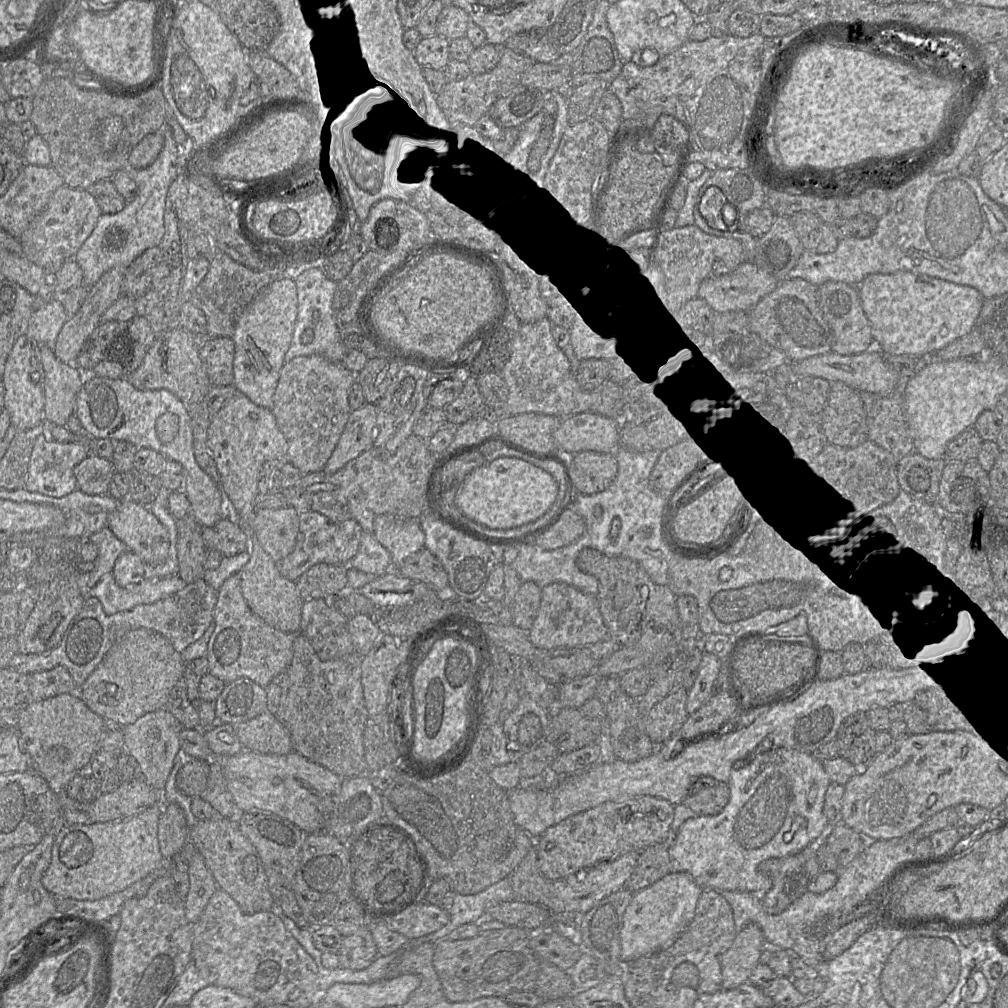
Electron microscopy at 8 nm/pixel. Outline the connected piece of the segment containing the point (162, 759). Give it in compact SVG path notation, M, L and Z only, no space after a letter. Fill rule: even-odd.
M165 708L147 713L134 723L122 728L124 751L137 760L143 779L157 791L163 791L173 769L175 758L181 751L179 734L182 728L179 721Z

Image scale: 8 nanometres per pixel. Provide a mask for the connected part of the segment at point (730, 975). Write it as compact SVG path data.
M748 924L740 930L720 960L722 989L729 990L749 982L754 967L759 964L764 937L760 928Z

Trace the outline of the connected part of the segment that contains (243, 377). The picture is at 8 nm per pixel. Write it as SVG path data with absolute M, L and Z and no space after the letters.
M293 274L285 275L264 287L240 315L231 336L235 356L233 373L238 393L254 404L272 410L280 371L288 351L298 312L297 288Z

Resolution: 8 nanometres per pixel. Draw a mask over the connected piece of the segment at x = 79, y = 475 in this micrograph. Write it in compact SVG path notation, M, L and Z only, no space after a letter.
M89 454L74 468L78 489L88 495L108 494L115 469L111 460Z

